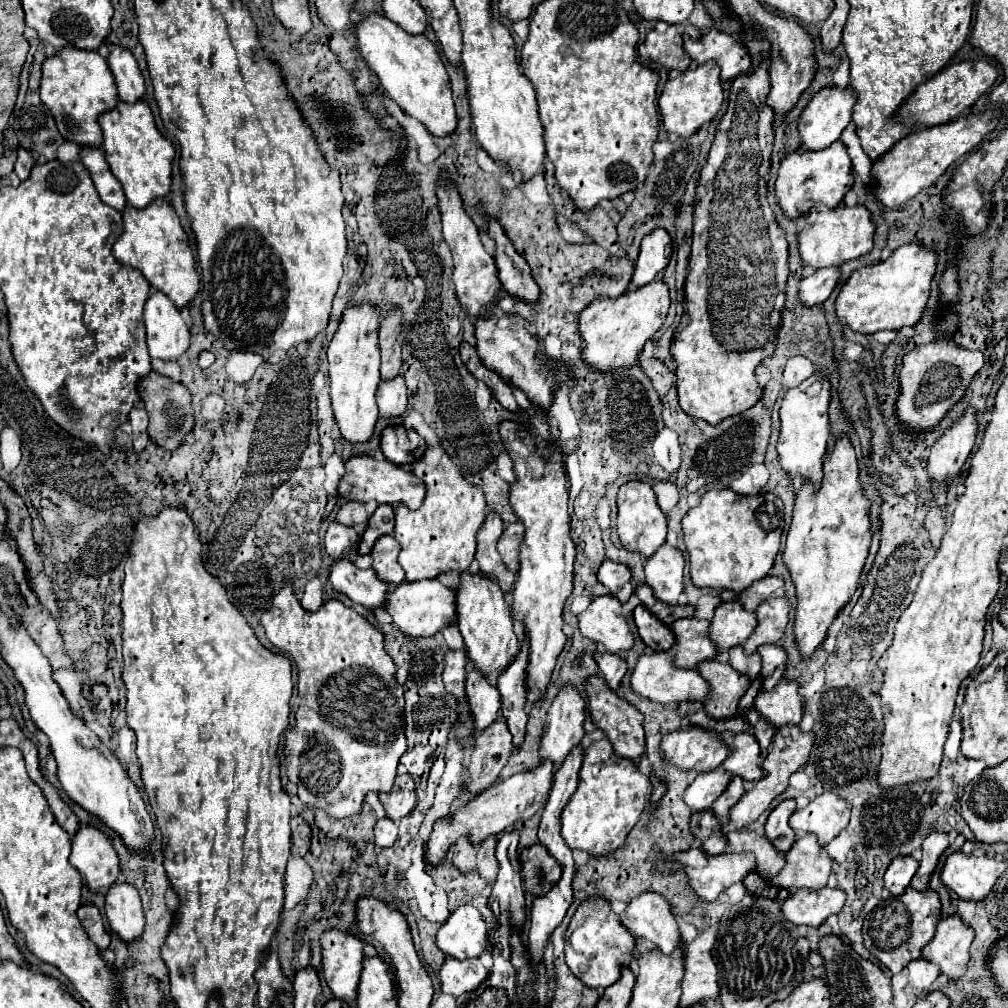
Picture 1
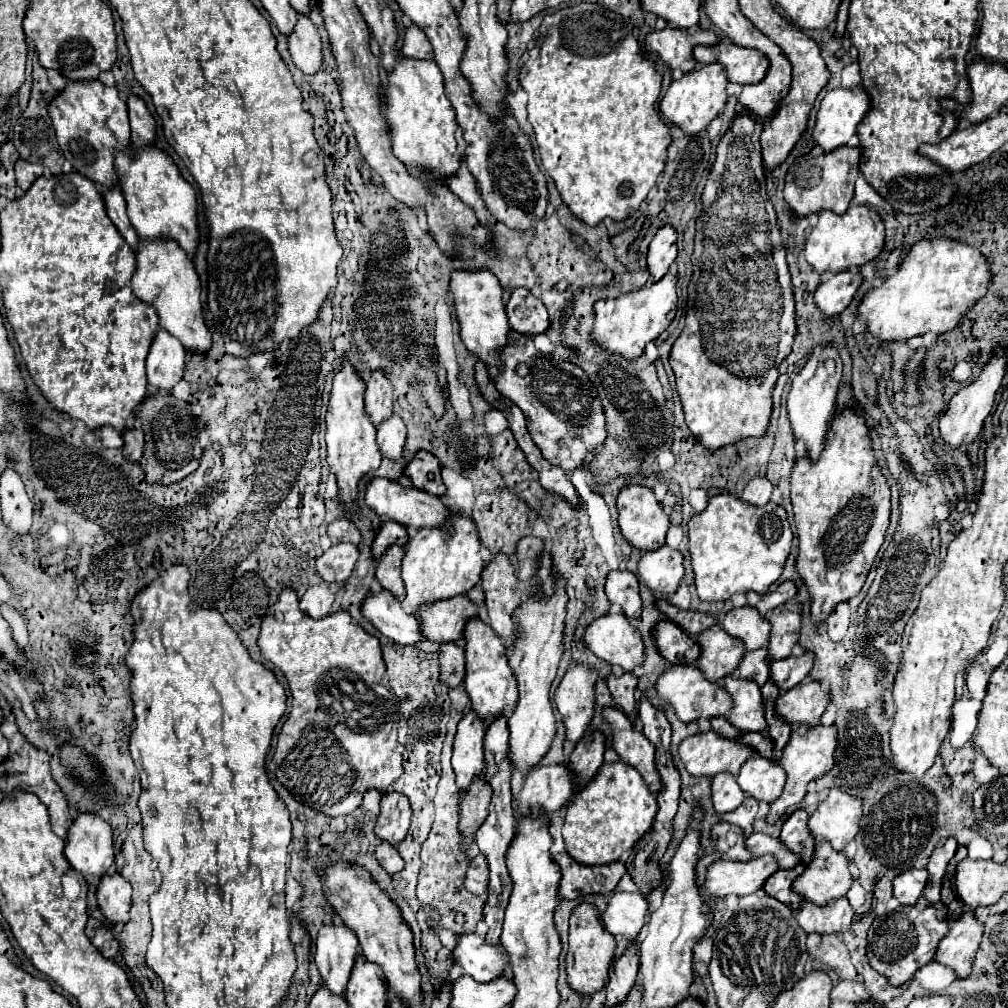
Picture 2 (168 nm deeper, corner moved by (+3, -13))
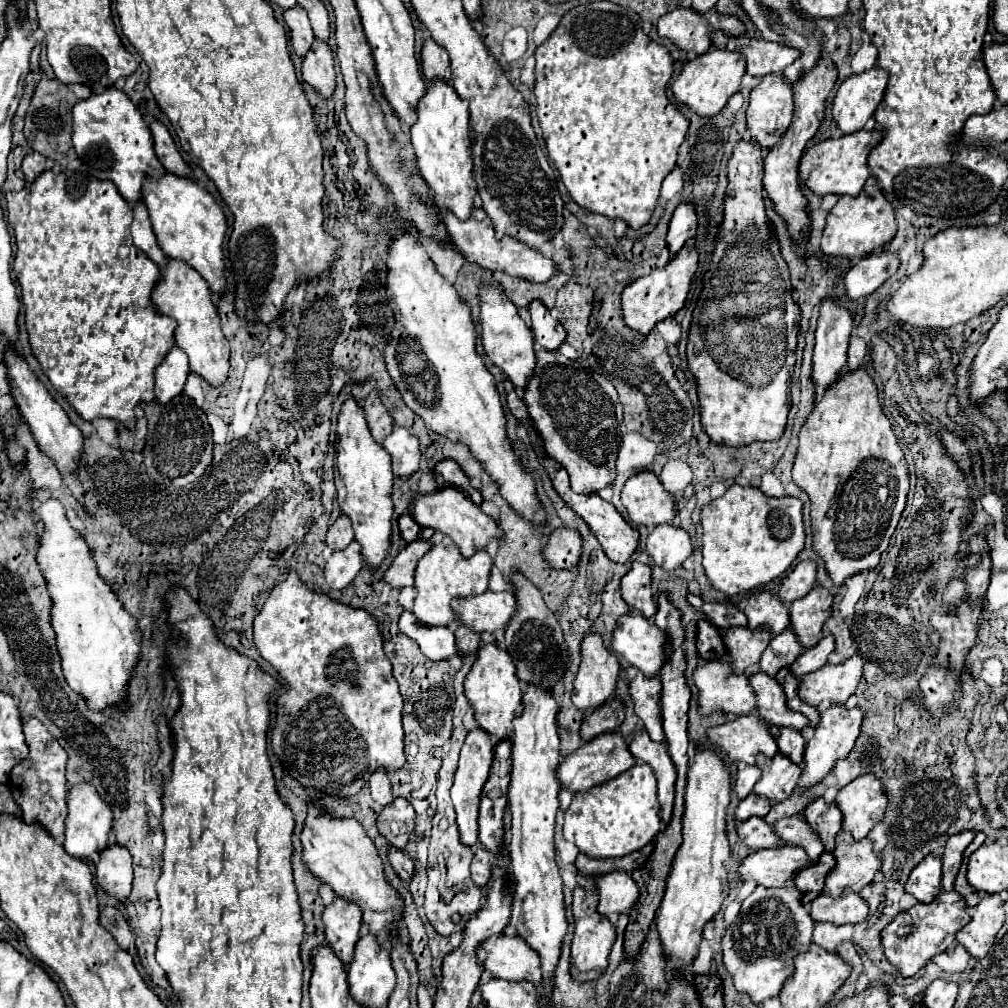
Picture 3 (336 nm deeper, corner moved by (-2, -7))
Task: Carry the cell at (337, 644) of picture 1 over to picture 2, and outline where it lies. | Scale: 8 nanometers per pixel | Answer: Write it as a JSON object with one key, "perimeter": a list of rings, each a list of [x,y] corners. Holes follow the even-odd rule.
{"perimeter":[[[285,589],[273,609],[269,609],[261,621],[257,645],[261,647],[261,655],[285,673],[293,693],[291,713],[281,729],[273,761],[279,769],[279,777],[281,769],[291,775],[293,785],[289,783],[289,793],[297,803],[305,805],[305,793],[307,789],[313,789],[309,795],[311,807],[325,813],[329,819],[351,815],[361,805],[365,791],[371,787],[385,791],[403,775],[401,755],[395,751],[399,705],[395,693],[389,689],[385,661],[377,637],[365,633],[347,611],[337,611],[317,621],[309,615],[303,615],[295,591]]]}

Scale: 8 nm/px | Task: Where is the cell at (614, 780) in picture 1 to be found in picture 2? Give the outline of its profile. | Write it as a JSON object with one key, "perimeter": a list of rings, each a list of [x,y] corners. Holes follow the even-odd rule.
{"perimeter":[[[603,763],[597,775],[567,805],[563,839],[567,853],[581,865],[613,863],[623,851],[631,849],[643,833],[649,831],[657,813],[657,801],[647,789],[643,777],[627,763]]]}

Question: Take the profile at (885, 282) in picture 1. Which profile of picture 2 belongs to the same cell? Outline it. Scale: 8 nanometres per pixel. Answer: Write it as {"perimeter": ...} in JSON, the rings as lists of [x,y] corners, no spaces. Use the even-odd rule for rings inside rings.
{"perimeter":[[[923,239],[911,247],[895,275],[885,277],[879,287],[863,295],[855,315],[865,321],[865,331],[879,341],[905,341],[925,333],[939,335],[953,329],[961,315],[985,295],[989,277],[985,257],[973,247],[951,239]]]}

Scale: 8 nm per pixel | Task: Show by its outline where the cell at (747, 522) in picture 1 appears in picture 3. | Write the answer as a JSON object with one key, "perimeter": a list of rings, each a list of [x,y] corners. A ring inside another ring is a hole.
{"perimeter":[[[732,485],[720,497],[710,501],[702,509],[702,553],[704,569],[710,583],[728,595],[738,595],[750,589],[758,589],[776,577],[780,577],[796,559],[804,547],[804,523],[802,523],[802,501],[796,497],[768,497],[758,487]]]}

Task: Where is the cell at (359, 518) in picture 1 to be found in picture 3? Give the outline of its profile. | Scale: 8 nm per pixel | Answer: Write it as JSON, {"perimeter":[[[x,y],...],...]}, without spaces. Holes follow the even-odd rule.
{"perimeter":[[[340,515],[334,525],[328,529],[328,535],[326,535],[326,545],[332,549],[332,551],[338,551],[342,547],[348,547],[350,543],[354,541],[354,531],[350,527],[350,519],[346,519],[344,515]]]}

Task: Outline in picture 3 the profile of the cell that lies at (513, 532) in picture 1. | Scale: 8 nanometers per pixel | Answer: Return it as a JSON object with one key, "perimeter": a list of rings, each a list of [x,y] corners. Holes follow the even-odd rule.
{"perimeter":[[[562,527],[548,535],[542,549],[544,559],[554,569],[572,569],[578,565],[582,555],[582,537],[578,531]]]}

